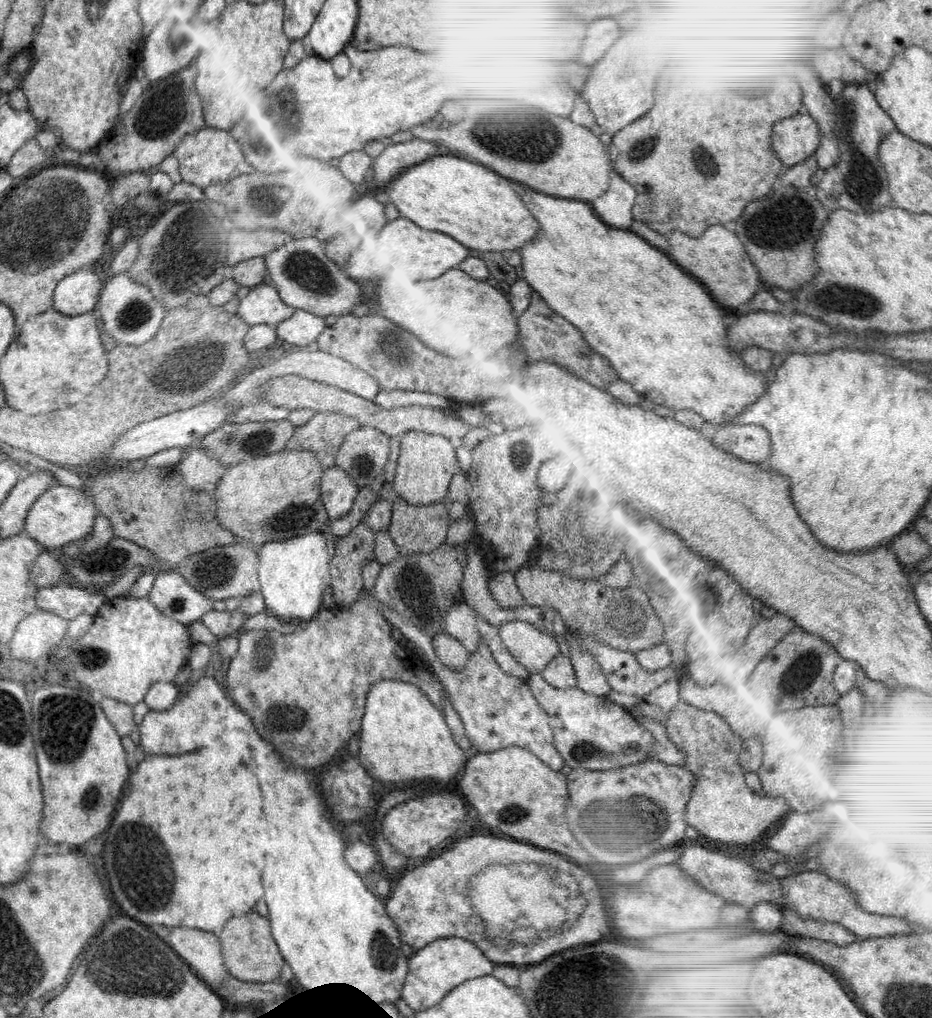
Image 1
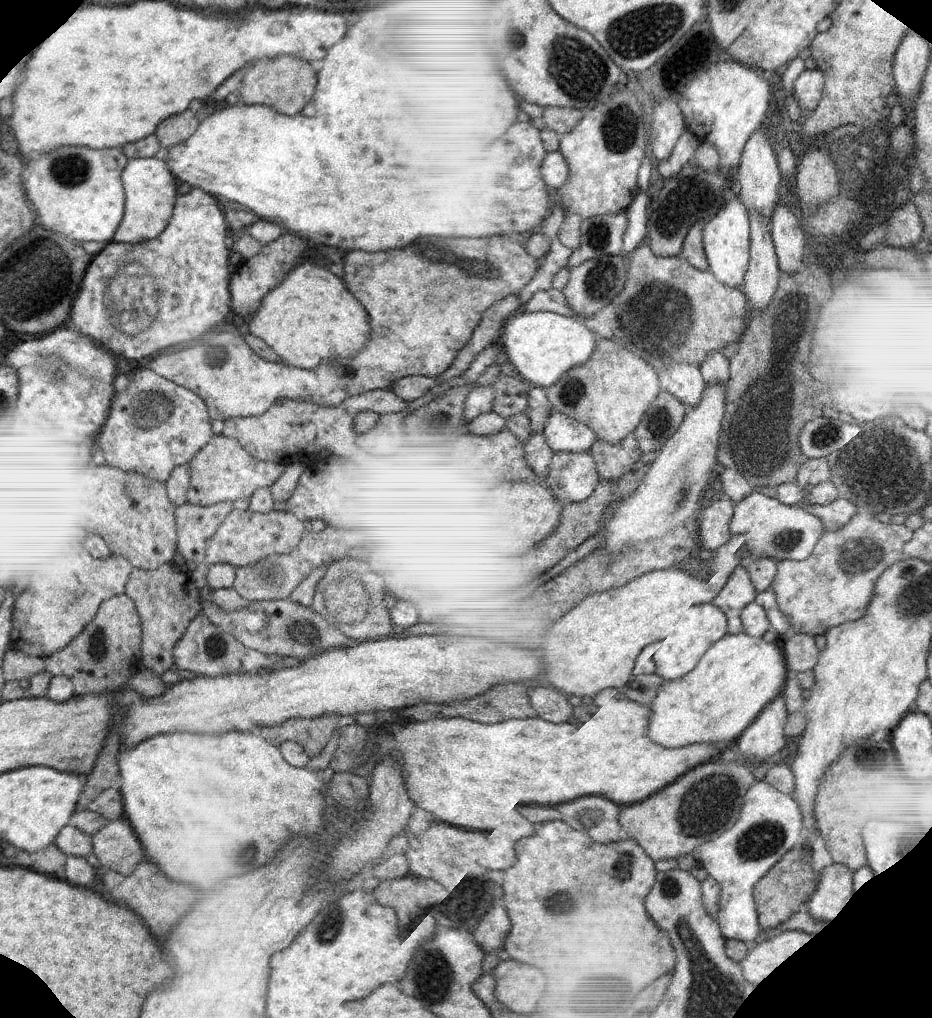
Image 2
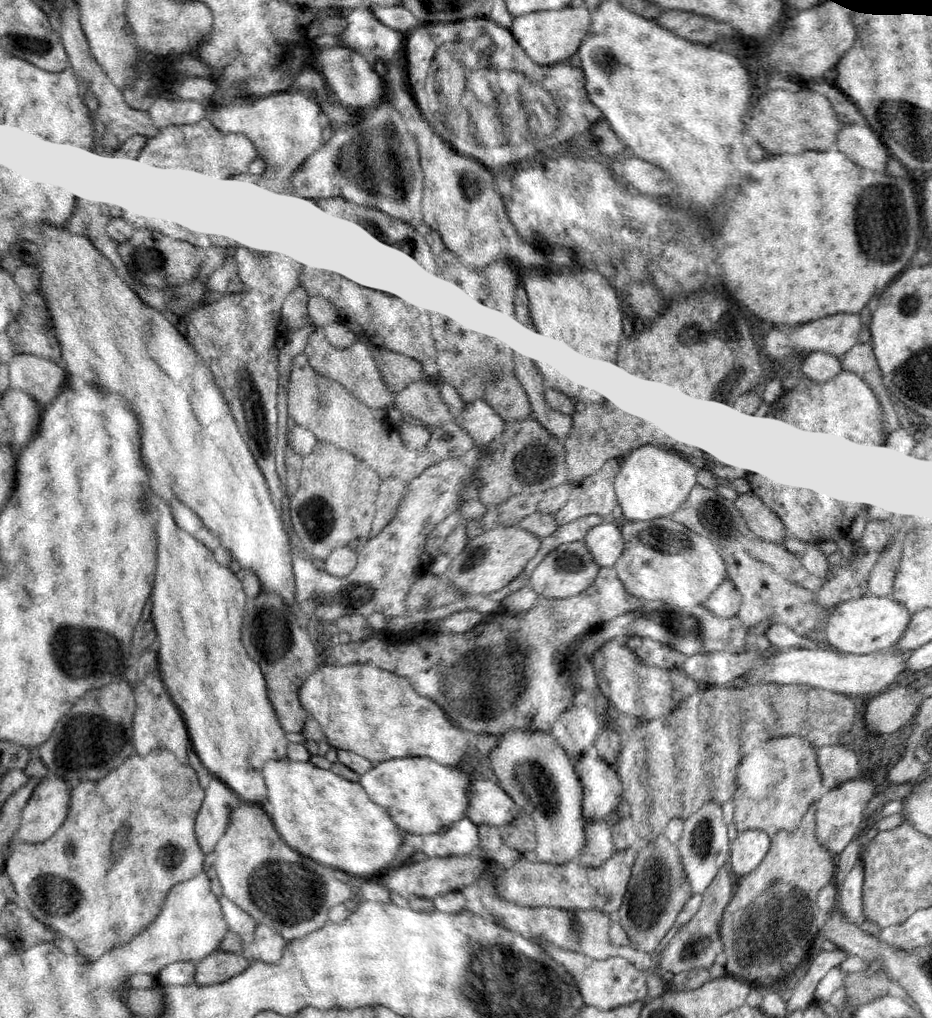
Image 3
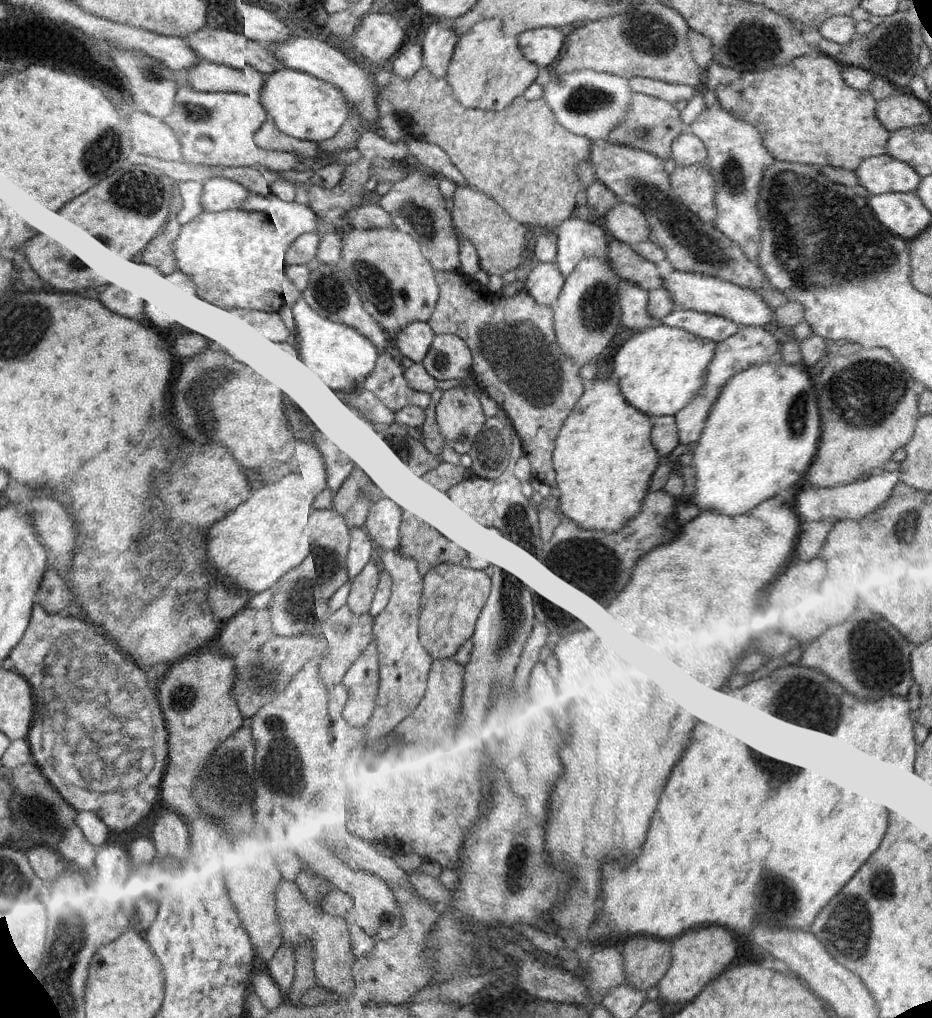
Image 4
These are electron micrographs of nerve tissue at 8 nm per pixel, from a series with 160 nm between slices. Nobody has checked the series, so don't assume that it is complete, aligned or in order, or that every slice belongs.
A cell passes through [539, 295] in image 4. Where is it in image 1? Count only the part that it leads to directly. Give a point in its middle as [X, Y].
[302, 327]

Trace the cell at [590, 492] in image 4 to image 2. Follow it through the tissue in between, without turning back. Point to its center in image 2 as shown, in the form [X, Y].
[595, 647]

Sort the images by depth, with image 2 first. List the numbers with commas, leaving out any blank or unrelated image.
2, 1, 3, 4

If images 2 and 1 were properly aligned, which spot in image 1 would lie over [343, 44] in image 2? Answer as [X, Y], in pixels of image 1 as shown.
[193, 924]

